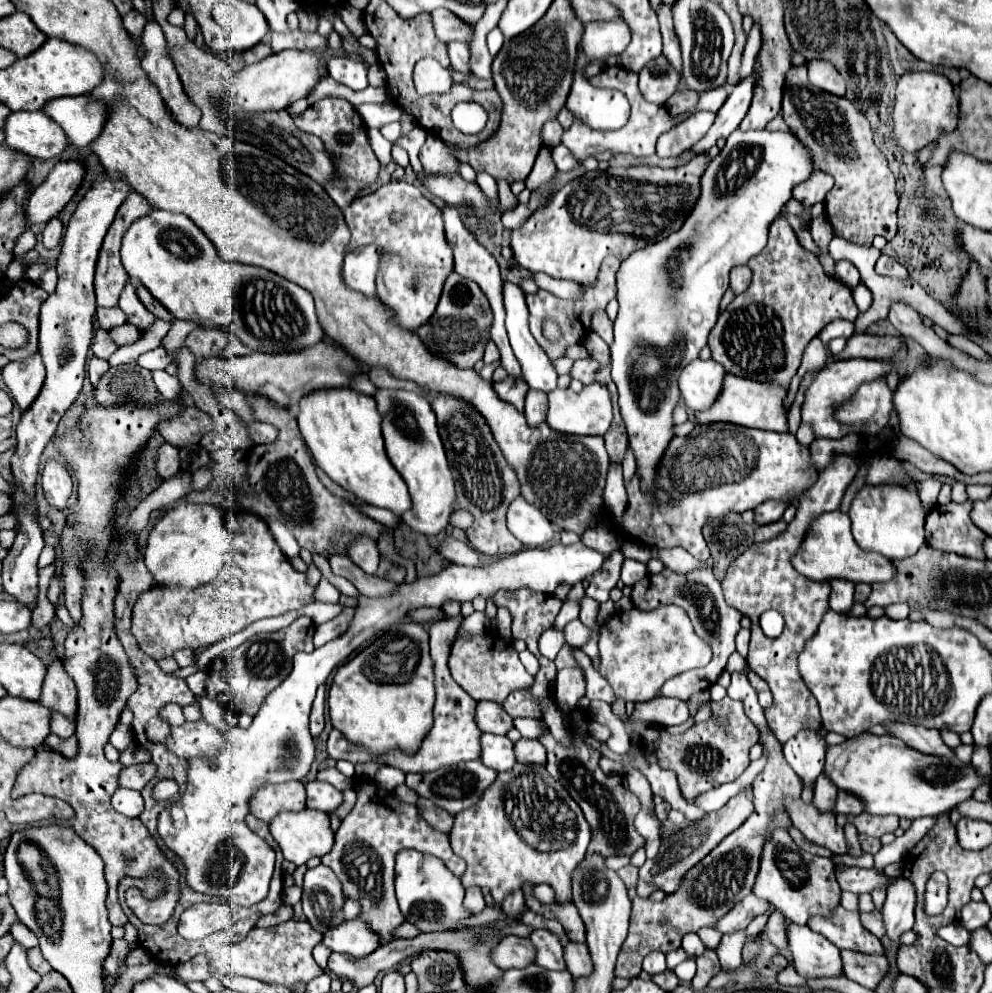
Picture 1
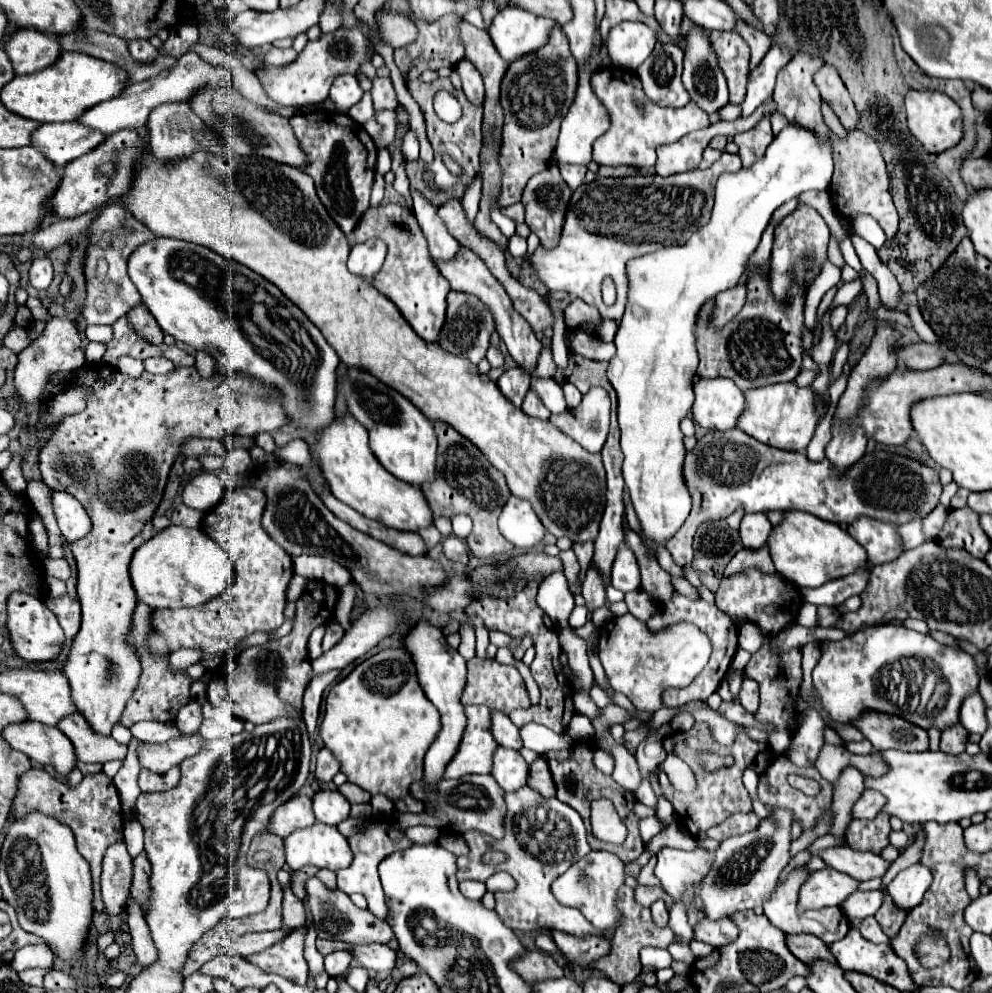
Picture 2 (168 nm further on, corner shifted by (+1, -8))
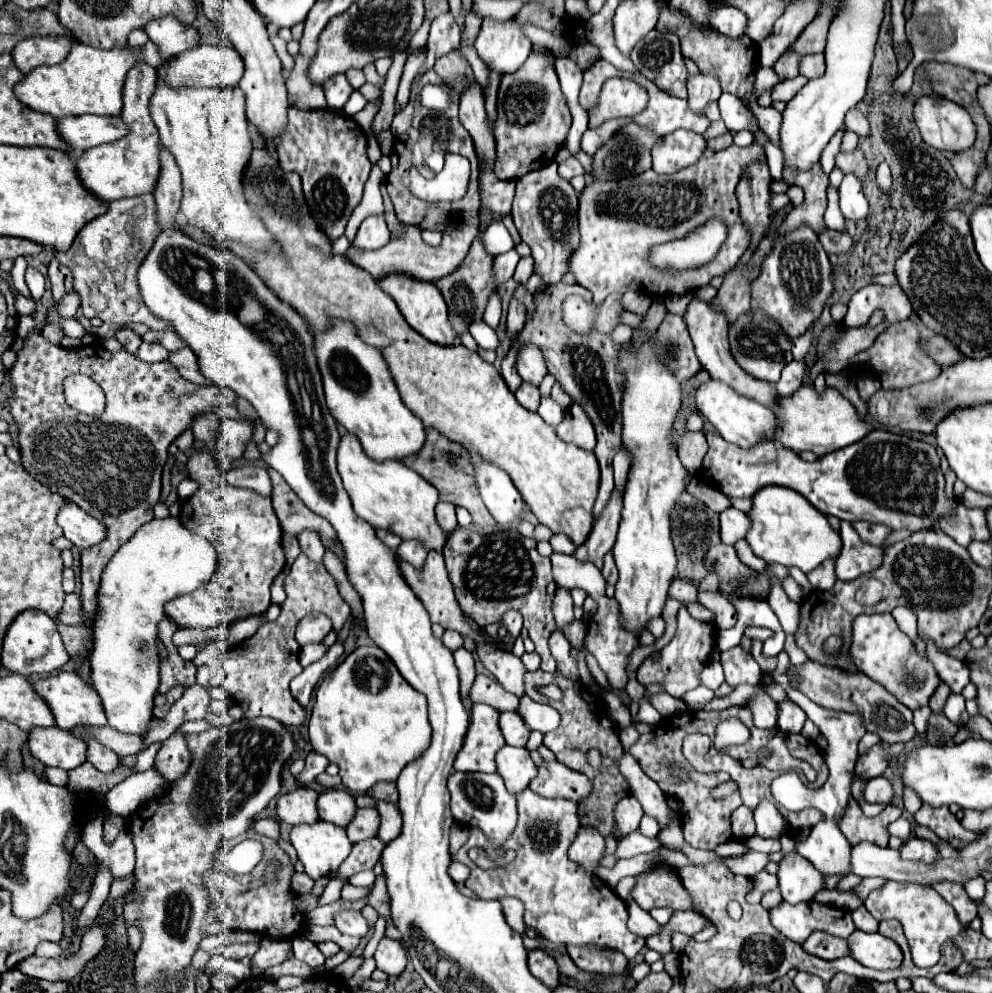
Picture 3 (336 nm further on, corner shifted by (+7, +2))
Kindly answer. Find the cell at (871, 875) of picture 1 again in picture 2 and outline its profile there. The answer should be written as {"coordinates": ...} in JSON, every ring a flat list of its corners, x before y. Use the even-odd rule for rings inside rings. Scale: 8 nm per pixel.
{"coordinates":[[832,867,816,871,800,889,798,913,806,909,820,909,826,905,842,905,844,899,858,891,858,885,858,881,854,881,846,873,834,871]]}

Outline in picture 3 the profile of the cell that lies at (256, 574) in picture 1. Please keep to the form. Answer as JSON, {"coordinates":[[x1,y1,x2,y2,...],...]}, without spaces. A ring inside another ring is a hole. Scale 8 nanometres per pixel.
{"coordinates":[[194,449,188,461,190,479,198,481,198,491,182,503,182,525,210,541,218,555,218,565,208,583,188,595,166,603,166,615,178,627,218,627,244,617,262,615,270,607,270,585,284,569,280,545,282,529,272,511,272,501,250,489,230,487,218,469,218,461,208,449]]}

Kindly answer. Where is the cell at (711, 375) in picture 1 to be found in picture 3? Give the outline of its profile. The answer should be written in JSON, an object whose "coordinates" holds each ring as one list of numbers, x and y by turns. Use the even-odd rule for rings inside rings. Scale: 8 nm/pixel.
{"coordinates":[[714,379,698,387,696,405,698,405,698,411,718,429,718,433,726,441,736,443,744,449,754,447,756,443,762,443,762,441,772,441,772,431,776,431,776,415,770,409,766,409,760,403,754,403,744,395,738,395,736,391,732,391,732,387]]}

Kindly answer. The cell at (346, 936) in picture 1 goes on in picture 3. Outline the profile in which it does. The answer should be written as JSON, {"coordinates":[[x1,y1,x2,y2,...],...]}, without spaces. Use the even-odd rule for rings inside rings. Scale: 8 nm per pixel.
{"coordinates":[[386,937,380,941,374,959,376,959,376,967,382,969,386,975,400,975,408,961,402,941,394,941]]}

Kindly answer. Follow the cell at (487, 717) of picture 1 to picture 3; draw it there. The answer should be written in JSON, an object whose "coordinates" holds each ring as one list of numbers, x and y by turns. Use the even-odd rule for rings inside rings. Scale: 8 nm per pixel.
{"coordinates":[[514,711,514,713,500,713,500,729,504,733,504,739,512,747,526,747,528,737,530,737,530,727,524,723,524,719]]}

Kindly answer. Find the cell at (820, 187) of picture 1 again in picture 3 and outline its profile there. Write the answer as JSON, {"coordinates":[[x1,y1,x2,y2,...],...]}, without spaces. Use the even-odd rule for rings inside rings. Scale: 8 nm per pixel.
{"coordinates":[[800,227,788,233,782,239,776,239,776,245,768,259,762,263,762,273,752,281,752,303,750,311,764,311,770,319,776,319,788,339,796,339,806,333,806,329,822,315,826,299,834,291,834,275,828,255,818,241,816,233,808,227]]}

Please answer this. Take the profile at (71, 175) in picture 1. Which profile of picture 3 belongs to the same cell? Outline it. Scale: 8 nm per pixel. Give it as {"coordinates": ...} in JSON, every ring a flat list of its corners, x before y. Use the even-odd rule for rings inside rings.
{"coordinates":[[136,65,128,73,128,81,124,87,122,119,130,127,130,133,114,143,98,145,84,151,82,157,76,161,78,175,84,187,106,203,122,197,146,195,156,189,156,179,160,175,160,139,148,109,148,101,154,93,154,83,156,83,156,69,146,65]]}

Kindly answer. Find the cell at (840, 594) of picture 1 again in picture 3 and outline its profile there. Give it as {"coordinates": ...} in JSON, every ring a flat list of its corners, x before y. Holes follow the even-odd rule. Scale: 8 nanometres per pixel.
{"coordinates":[[840,521,842,531,842,553,836,559,836,577,842,581,852,581,864,573,870,573,882,563,882,547,868,545,860,541,858,533,848,521]]}

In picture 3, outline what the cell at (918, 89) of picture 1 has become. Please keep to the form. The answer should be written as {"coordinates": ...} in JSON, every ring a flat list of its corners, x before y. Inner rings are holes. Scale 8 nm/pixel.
{"coordinates":[[920,97,914,105,914,117,916,125,920,129,922,139,938,149,938,151,948,151,948,153,960,153,964,149,970,149,976,141,976,125,970,119,968,111,960,105,956,105,950,99,944,97]]}

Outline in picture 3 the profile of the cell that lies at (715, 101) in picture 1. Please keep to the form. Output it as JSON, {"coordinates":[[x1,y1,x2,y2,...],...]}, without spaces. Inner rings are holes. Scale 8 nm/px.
{"coordinates":[[762,67,758,73,756,73,756,83,754,83,754,89,756,89,756,97,760,97,760,93,768,87,774,87,776,83,780,83,780,77,776,75,774,67]]}

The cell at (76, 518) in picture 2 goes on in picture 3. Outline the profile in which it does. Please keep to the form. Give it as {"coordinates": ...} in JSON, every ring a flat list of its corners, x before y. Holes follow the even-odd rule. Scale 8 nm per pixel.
{"coordinates":[[70,501,64,509,60,509,58,525,64,529,64,537,70,539,80,549,88,549,104,541,106,537,104,523,90,517,86,511,82,511,76,503]]}

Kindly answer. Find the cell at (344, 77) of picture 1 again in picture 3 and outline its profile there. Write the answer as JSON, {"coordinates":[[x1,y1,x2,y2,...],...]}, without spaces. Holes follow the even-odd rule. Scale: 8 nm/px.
{"coordinates":[[334,75,332,79,326,79,322,87,324,87,326,103,330,109,342,109,354,91,344,75]]}

